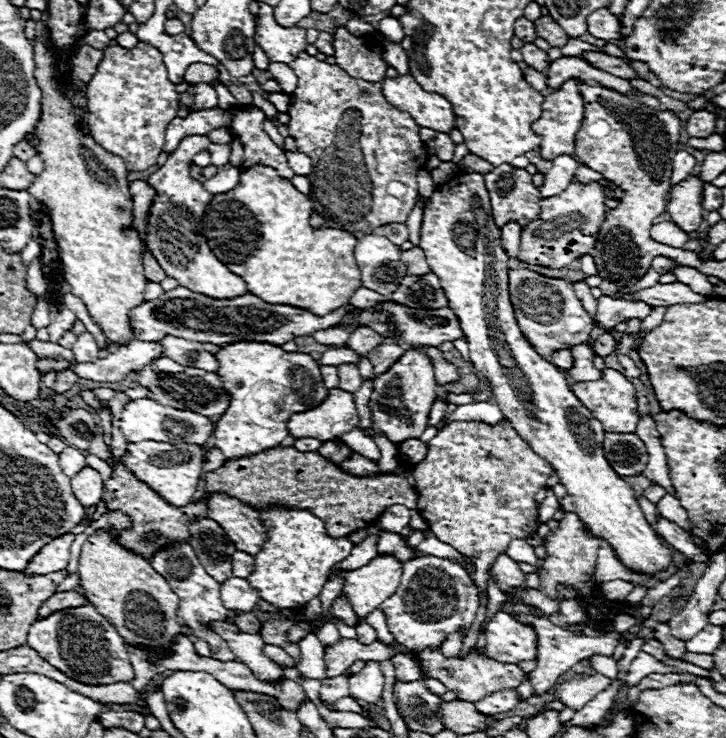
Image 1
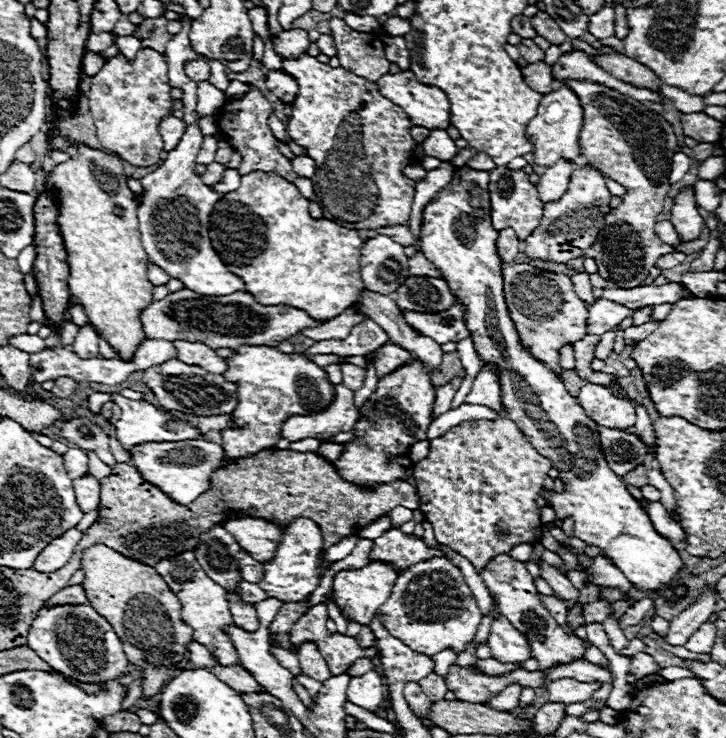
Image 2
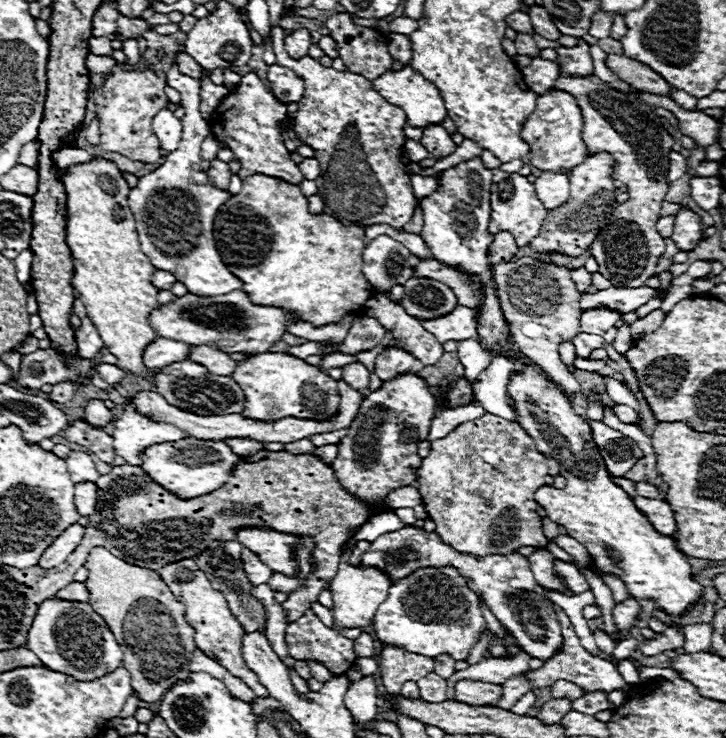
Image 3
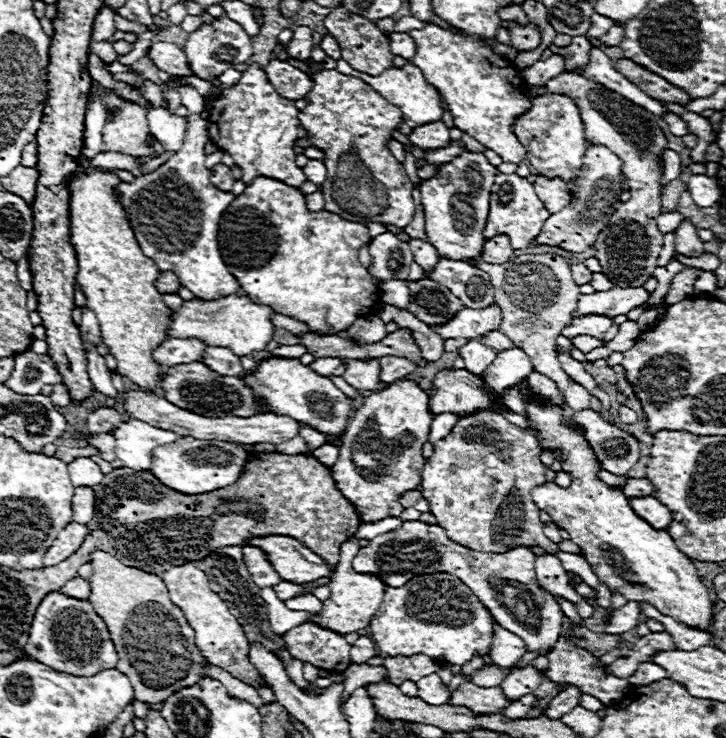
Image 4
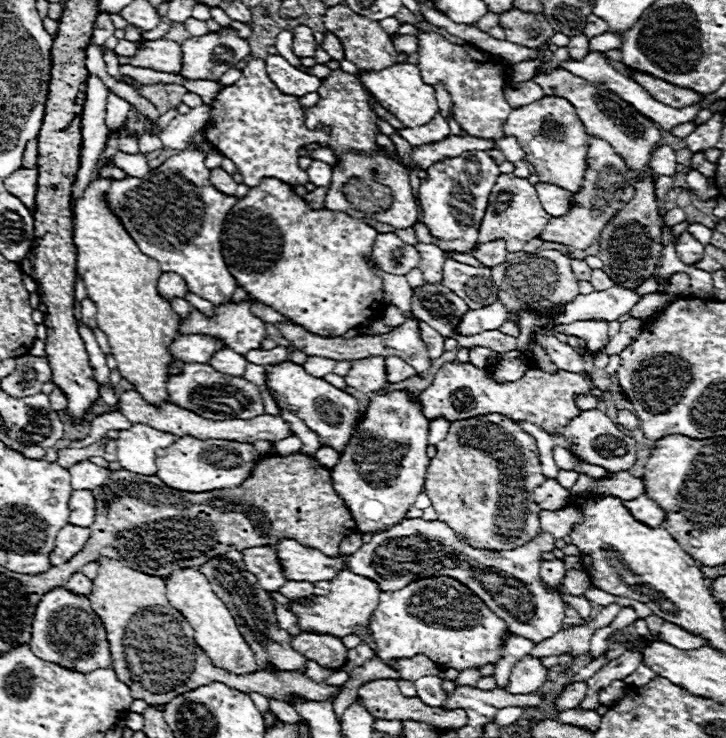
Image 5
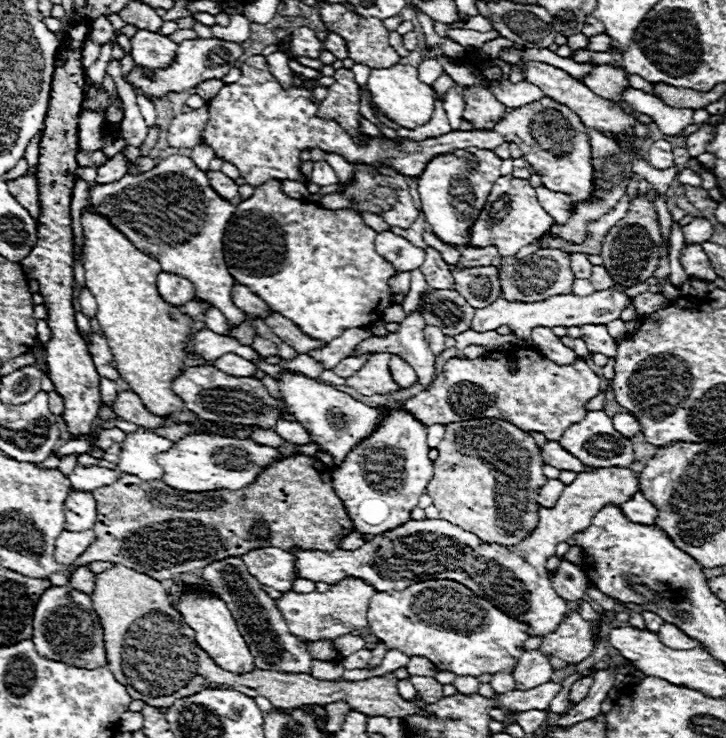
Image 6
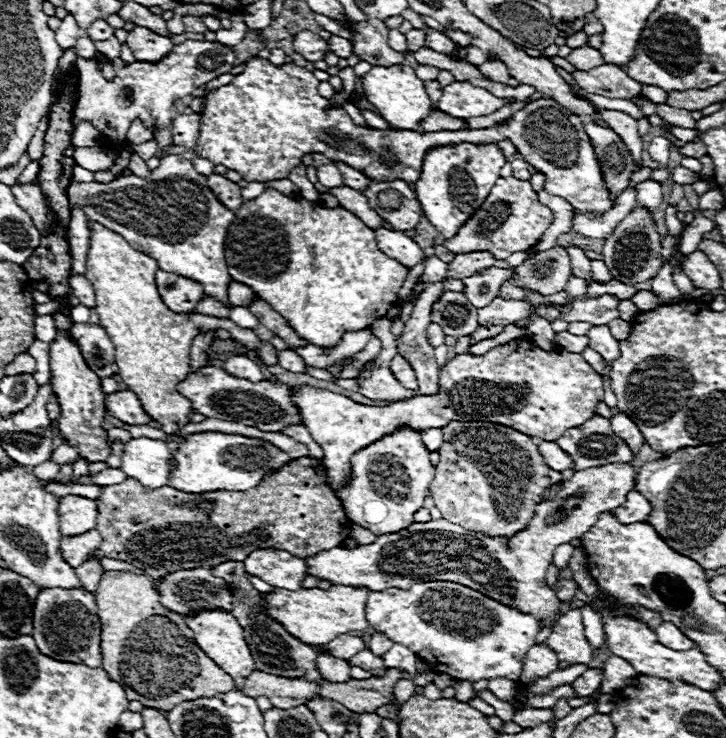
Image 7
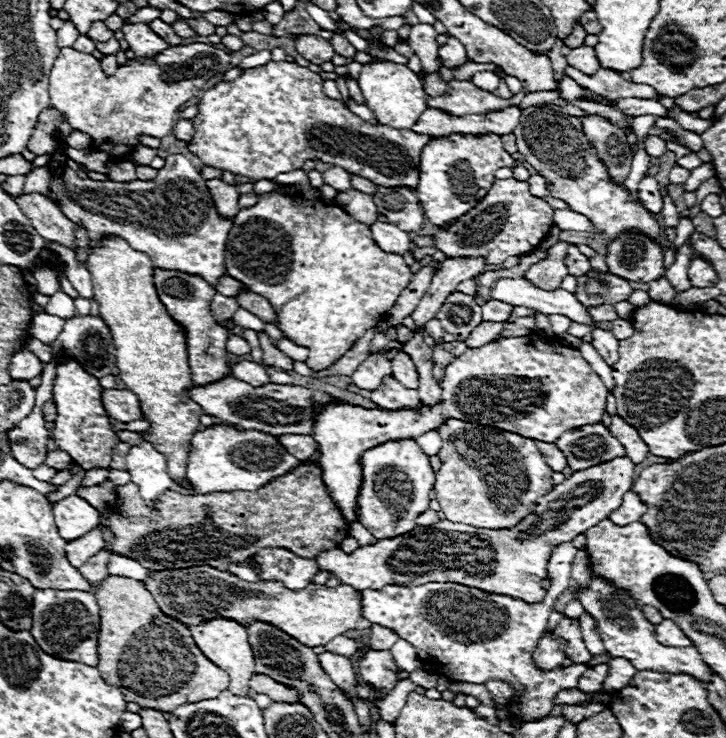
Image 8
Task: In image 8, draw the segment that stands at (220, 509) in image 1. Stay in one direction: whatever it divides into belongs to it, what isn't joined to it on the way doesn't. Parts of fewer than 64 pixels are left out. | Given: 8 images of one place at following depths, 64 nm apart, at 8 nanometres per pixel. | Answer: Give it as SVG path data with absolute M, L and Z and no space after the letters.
M614 458L612 462L574 472L562 484L554 486L552 492L540 498L536 510L512 530L472 528L444 518L432 526L416 526L408 534L360 546L350 554L332 548L318 554L314 560L320 572L330 572L354 590L380 590L388 584L414 586L424 582L460 582L462 586L472 586L490 594L504 594L528 604L542 602L546 596L542 580L546 578L546 564L552 550L560 542L570 542L578 534L596 526L596 522L608 518L632 488L634 476L636 472L630 458Z

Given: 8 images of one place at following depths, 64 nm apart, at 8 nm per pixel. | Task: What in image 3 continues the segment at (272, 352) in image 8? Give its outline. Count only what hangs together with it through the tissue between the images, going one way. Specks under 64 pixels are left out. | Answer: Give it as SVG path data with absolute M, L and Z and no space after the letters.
M328 354L328 356L324 356L324 362L322 362L322 370L326 372L330 366L346 366L346 364L350 364L350 362L356 362L358 358L356 356L352 356L352 354Z

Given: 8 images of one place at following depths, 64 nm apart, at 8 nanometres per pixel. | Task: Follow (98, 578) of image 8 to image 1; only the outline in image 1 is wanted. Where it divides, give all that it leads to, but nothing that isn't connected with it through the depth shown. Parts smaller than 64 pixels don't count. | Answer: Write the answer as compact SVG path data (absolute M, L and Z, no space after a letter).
M76 590L60 592L60 594L50 596L50 598L40 606L40 610L38 610L38 618L46 618L46 616L50 616L50 614L56 612L56 610L78 608L78 606L84 606L84 598L82 598Z

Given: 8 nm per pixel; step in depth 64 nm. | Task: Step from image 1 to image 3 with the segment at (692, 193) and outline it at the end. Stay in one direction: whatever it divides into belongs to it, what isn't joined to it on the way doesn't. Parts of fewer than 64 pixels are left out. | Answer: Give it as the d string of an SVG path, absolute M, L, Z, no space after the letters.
M680 208L674 216L674 234L672 240L684 252L690 252L702 240L702 222L700 216L690 208Z

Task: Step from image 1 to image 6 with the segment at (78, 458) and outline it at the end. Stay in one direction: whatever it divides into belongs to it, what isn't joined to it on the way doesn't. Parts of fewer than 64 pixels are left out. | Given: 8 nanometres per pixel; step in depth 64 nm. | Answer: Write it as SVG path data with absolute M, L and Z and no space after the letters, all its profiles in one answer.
M76 466L70 474L70 482L74 490L96 490L100 486L108 486L108 482L114 482L120 476L118 470L108 470L100 466Z

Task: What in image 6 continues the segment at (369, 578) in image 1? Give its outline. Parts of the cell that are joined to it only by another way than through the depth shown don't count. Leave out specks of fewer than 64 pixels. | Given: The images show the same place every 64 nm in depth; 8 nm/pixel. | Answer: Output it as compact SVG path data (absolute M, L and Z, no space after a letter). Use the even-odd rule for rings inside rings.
M352 532L352 534L348 534L348 538L344 538L344 540L340 542L338 548L340 548L340 550L355 550L364 543L365 542L359 532ZM344 578L342 582L334 584L326 594L310 592L310 594L296 594L284 592L278 602L278 608L290 628L290 632L298 638L338 638L350 634L352 630L362 630L368 626L368 606L370 598L376 594L376 588L360 578Z

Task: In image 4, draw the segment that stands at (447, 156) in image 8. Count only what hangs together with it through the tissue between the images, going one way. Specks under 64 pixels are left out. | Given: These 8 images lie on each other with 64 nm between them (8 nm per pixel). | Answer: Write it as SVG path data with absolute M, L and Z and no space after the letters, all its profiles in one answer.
M464 152L440 168L430 180L422 182L422 206L426 216L426 236L436 246L440 258L448 260L480 260L486 238L482 236L490 210L490 188L496 168L478 152Z

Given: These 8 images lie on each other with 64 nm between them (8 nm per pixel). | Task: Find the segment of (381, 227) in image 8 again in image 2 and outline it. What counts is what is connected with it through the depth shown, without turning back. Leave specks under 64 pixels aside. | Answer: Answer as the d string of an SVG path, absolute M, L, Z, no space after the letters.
M380 234L360 246L360 270L364 286L378 294L394 292L410 274L404 248Z

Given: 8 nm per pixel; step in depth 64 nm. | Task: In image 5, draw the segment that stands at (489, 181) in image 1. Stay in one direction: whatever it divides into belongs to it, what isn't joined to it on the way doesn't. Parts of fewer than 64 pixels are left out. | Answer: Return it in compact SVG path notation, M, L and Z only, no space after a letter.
M500 174L488 202L488 210L484 214L484 222L478 234L478 242L492 242L496 238L504 238L508 252L520 252L532 238L538 238L548 224L548 212L542 208L534 186L526 178L518 178L514 174Z

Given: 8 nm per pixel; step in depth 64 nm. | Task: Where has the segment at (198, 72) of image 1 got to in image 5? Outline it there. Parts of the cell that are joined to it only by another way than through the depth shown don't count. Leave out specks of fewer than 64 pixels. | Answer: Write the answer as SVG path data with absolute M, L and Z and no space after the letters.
M160 38L160 40L146 42L144 48L128 62L132 66L152 68L156 72L176 74L180 72L180 66L182 66L182 50L180 50L180 44Z

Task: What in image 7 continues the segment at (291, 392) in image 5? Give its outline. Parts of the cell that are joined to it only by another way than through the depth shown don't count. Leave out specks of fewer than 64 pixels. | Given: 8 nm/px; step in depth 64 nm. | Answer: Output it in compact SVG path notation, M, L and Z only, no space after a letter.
M516 338L488 350L482 356L458 354L442 366L440 390L430 396L414 396L392 406L364 406L342 394L312 386L292 386L292 402L296 404L304 426L324 452L328 484L338 492L338 486L350 474L350 456L364 446L390 434L396 426L408 424L414 430L446 426L452 420L498 422L520 430L532 438L554 442L564 430L584 424L596 414L596 402L604 398L602 378L594 368L574 352L546 354L528 338Z

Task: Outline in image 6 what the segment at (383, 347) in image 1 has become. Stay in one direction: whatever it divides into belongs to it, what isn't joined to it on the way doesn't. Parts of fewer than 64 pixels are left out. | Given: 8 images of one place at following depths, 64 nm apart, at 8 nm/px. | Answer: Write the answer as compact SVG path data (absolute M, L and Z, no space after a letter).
M396 354L390 358L390 374L398 386L410 386L416 382L414 368Z

